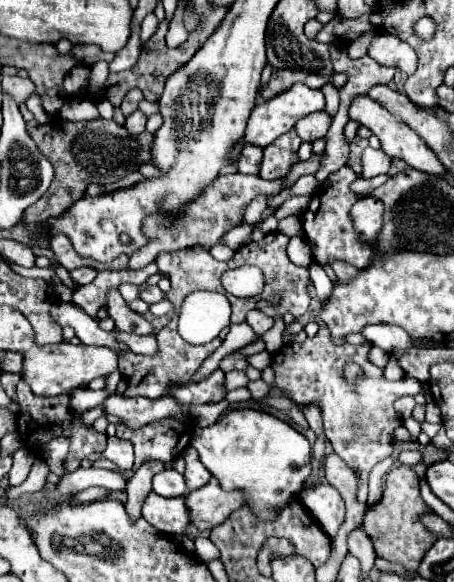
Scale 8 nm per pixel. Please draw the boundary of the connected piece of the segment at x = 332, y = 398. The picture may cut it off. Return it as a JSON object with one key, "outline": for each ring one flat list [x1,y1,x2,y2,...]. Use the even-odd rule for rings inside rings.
{"outline":[[320,329,312,339,304,343,286,343,272,359,277,386,298,404,316,403,322,409,324,433,334,445,336,455,340,455,348,467,352,467,360,477,358,499,366,501,368,497,368,473,370,469,390,457,392,453,392,431,402,425,402,419,394,411,394,401,404,395,416,395,422,391,422,383,414,379,384,381,382,369,368,361,368,351,374,345,364,341,362,345,334,345,328,329],[354,361,358,363,366,379,358,387,350,387,342,375,342,367]]}

